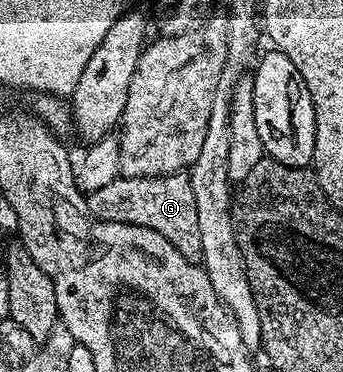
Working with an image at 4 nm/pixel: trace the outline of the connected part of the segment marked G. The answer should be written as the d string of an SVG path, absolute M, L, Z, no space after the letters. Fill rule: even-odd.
M181 172L166 177L126 178L121 175L108 187L89 194L85 198L86 208L99 221L127 221L129 225L143 225L152 231L160 231L168 243L180 251L189 261L202 260L200 222L196 215L196 198L192 195L189 176Z

